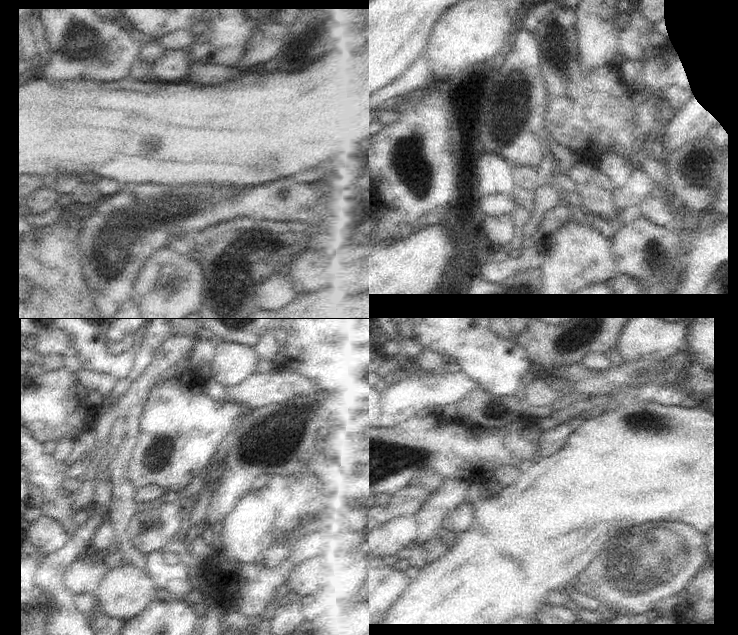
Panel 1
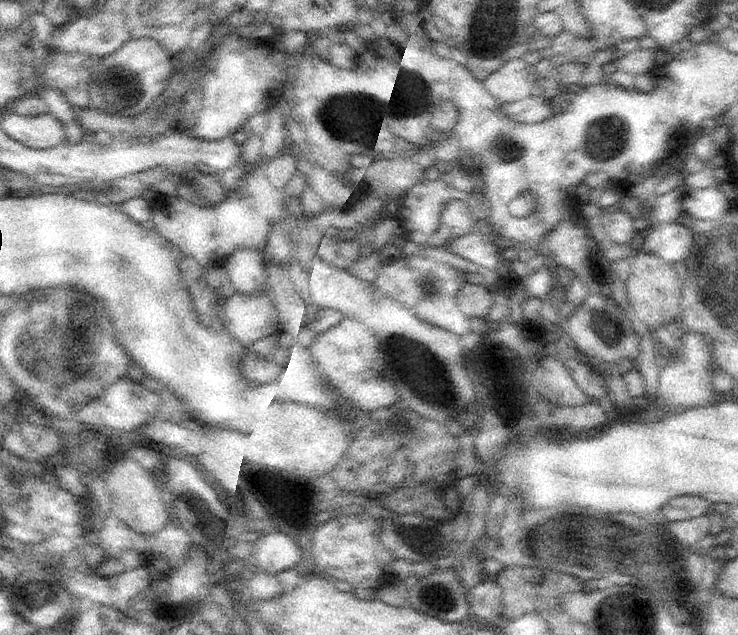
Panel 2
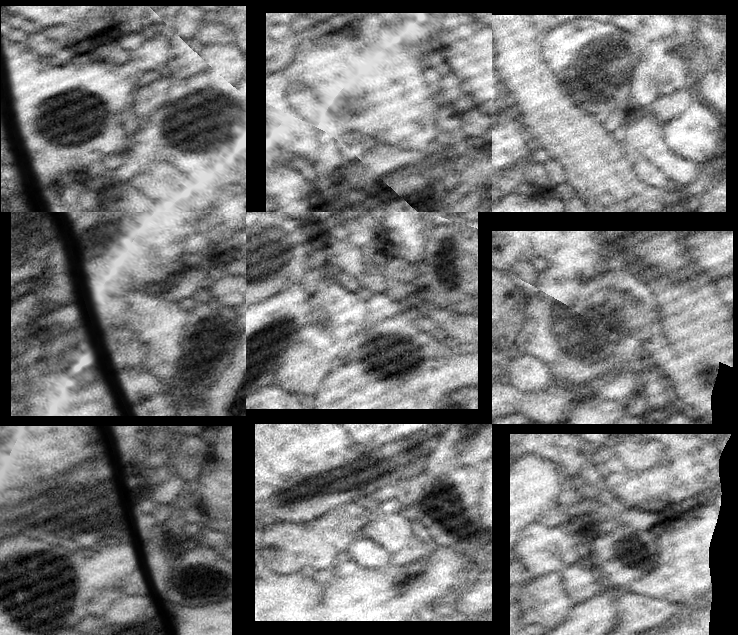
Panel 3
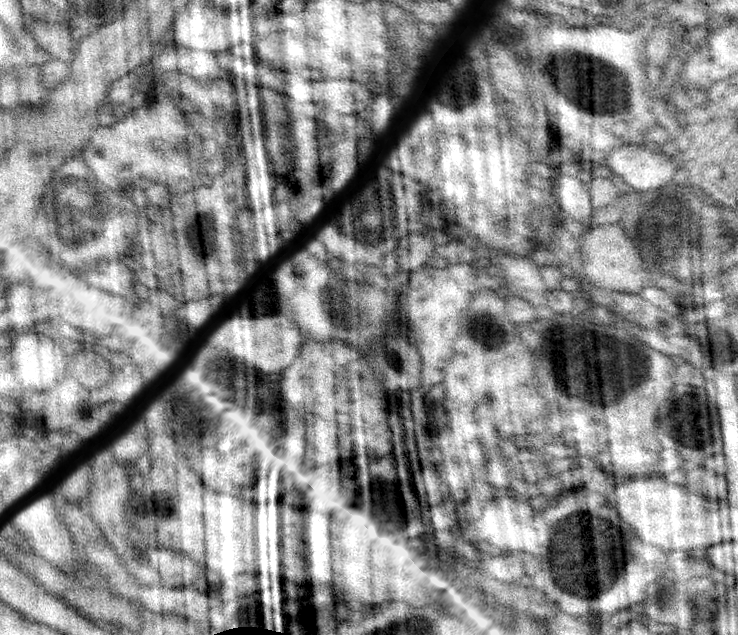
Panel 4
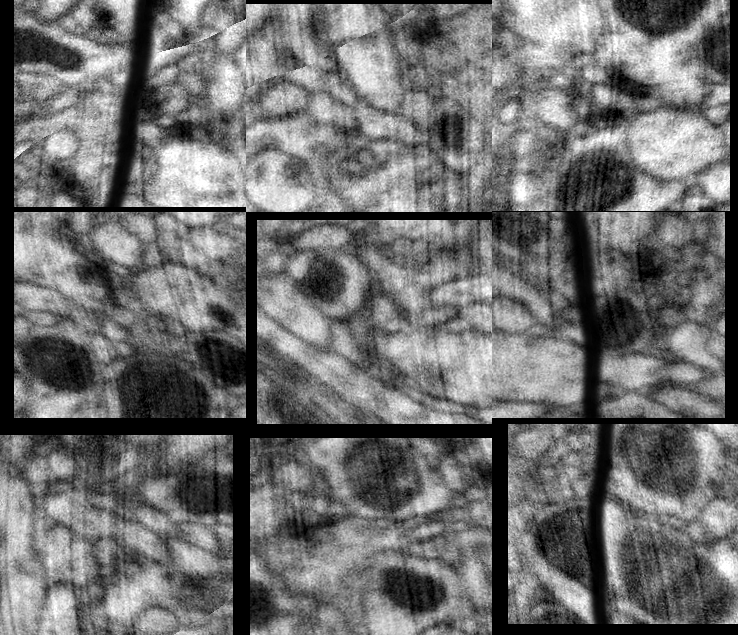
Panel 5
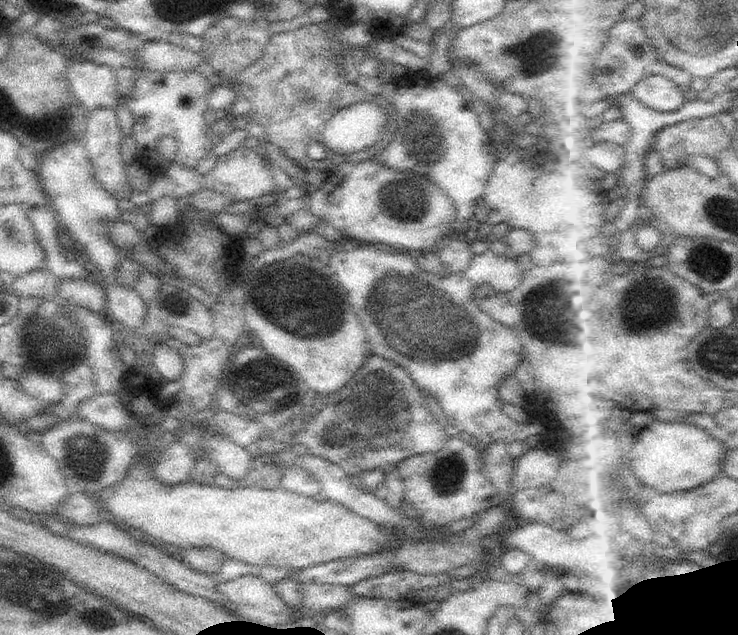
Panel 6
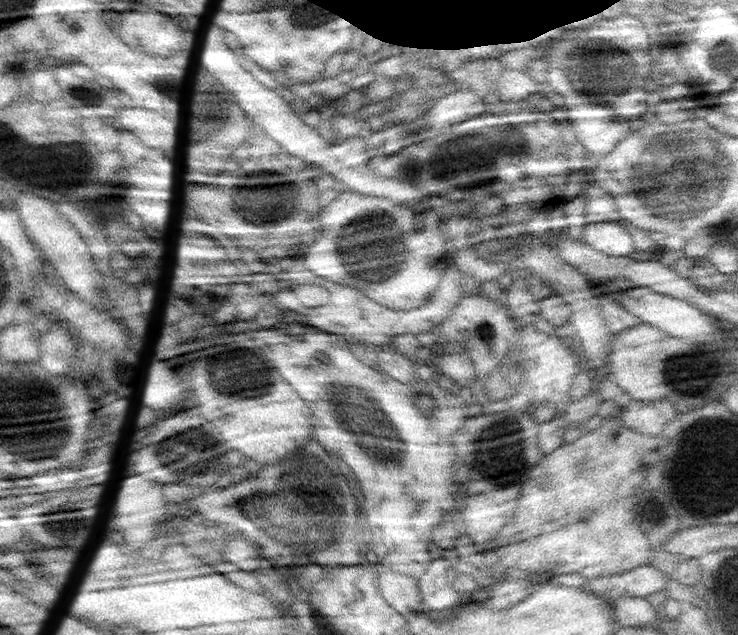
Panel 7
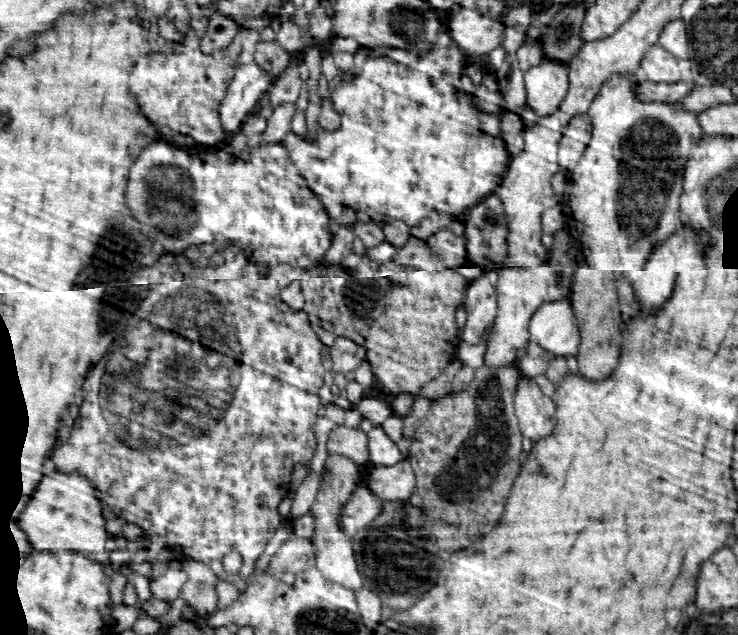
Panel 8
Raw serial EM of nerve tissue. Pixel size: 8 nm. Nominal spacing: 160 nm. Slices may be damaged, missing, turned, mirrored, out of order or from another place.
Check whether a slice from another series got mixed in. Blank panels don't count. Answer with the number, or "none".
8

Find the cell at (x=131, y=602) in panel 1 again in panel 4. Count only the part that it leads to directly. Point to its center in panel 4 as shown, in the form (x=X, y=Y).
(x=611, y=262)

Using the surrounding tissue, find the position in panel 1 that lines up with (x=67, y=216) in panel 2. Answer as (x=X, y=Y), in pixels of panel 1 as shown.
(x=632, y=438)

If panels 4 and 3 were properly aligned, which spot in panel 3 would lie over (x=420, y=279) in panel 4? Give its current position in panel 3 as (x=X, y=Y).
(x=208, y=328)

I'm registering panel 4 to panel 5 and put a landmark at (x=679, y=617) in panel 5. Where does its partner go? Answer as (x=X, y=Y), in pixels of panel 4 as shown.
(x=362, y=344)

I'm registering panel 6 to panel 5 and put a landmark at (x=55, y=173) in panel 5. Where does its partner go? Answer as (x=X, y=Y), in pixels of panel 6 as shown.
(x=264, y=141)

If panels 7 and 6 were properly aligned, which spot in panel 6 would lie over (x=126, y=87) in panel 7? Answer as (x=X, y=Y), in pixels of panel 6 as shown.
(x=111, y=23)

